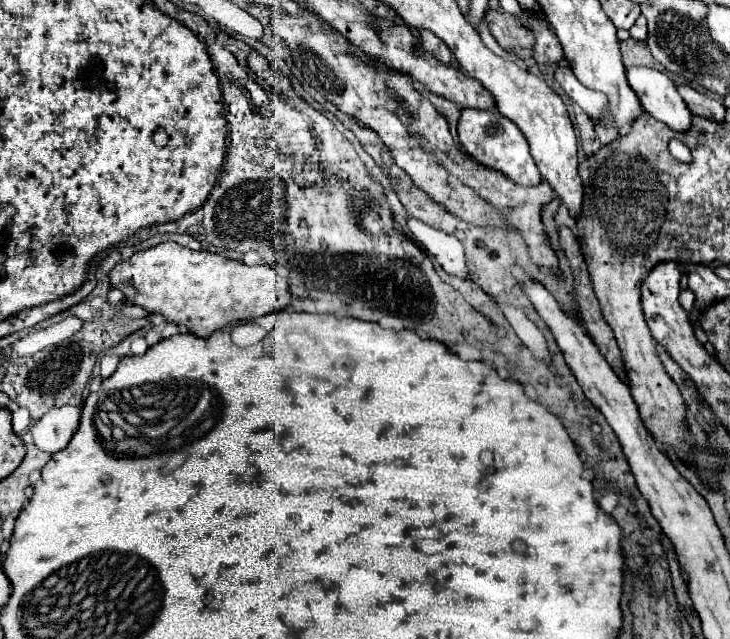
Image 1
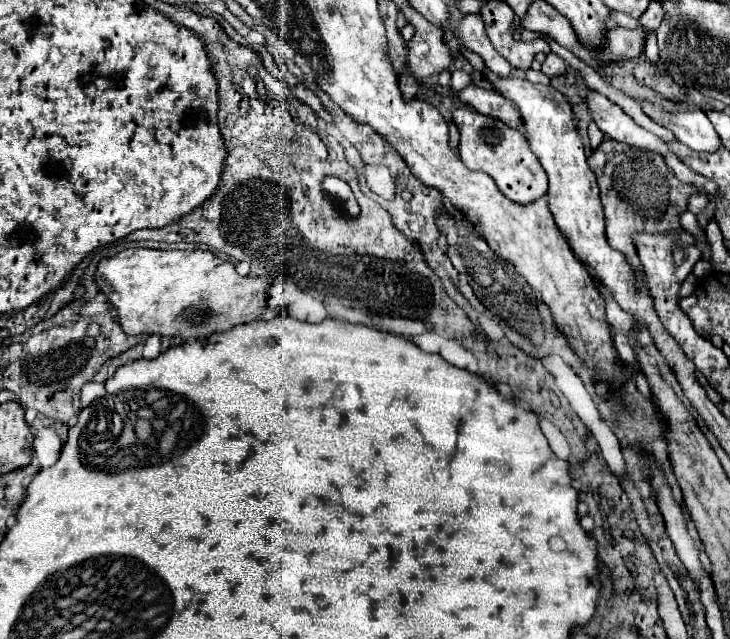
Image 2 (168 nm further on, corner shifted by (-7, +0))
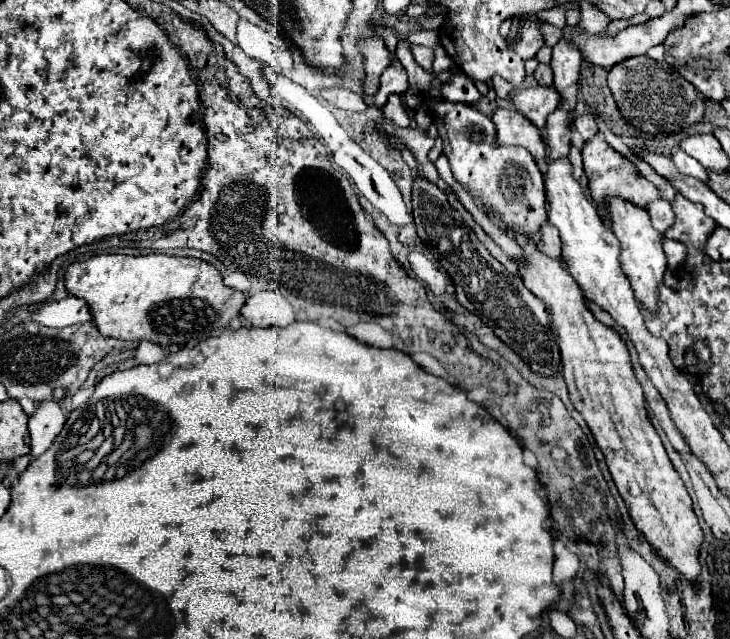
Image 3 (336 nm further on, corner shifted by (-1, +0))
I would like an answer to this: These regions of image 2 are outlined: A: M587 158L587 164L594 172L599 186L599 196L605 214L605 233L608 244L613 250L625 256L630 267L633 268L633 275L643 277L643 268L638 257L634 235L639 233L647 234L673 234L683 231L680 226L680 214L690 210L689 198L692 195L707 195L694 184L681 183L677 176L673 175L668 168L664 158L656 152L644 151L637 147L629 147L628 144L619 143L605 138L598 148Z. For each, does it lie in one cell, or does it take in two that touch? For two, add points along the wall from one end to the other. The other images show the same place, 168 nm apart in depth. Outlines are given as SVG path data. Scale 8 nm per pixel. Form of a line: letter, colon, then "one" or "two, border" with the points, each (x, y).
A: one

